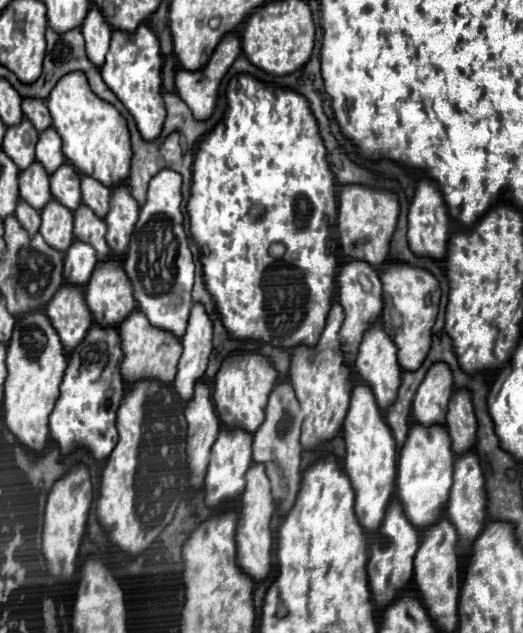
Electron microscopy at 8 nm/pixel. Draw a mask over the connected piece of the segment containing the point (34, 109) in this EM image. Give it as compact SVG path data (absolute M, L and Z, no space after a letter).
M26 97L22 101L22 111L36 125L38 131L44 131L46 127L52 125L52 117L50 117L50 113L48 113L48 109L46 109L46 105L44 105L42 99Z

